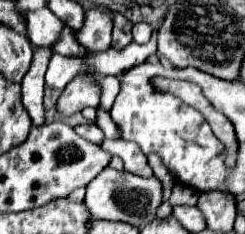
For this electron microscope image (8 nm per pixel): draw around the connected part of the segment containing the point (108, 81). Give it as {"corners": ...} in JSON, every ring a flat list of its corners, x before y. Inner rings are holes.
{"corners":[[102,76,98,78,98,88,100,88,100,106,98,110,110,110,114,104,114,98,118,96,120,90,120,80,116,76]]}

